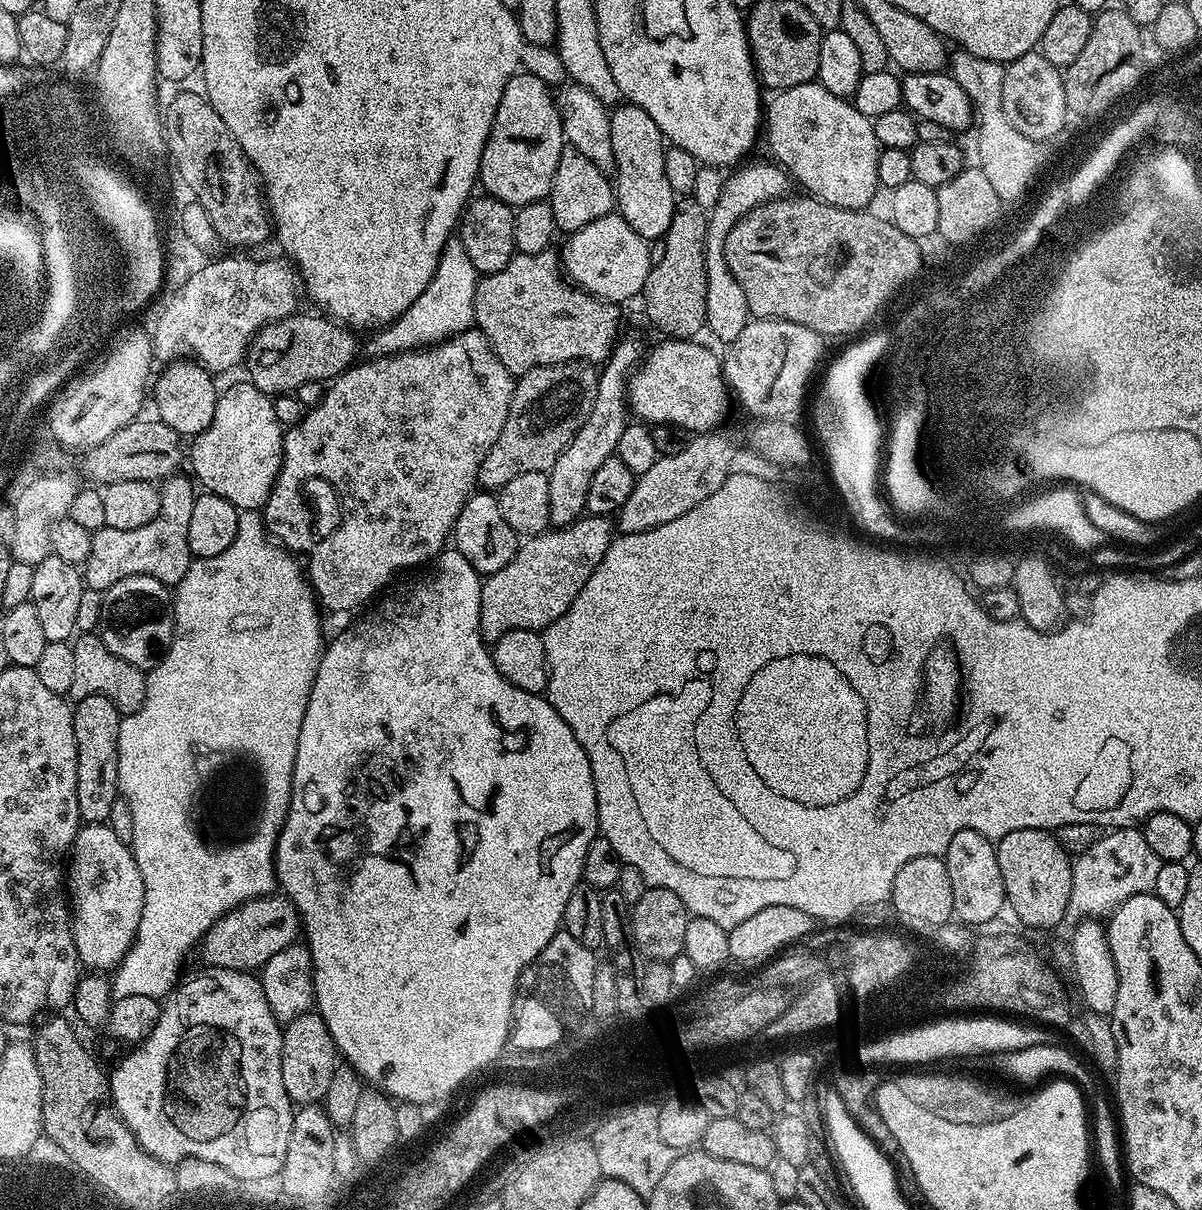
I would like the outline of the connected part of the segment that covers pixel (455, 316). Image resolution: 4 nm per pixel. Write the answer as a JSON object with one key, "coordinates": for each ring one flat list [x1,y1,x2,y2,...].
{"coordinates":[[458,238,448,241,448,245,442,250,438,270,434,270,434,278,430,278,430,286,418,294,416,301,412,303,398,319,392,321,383,330,377,331,364,346,362,352,367,359,377,360,383,356,393,356,399,352,411,352,417,348,423,348,430,344,439,344,441,340,449,340,460,332,467,332,476,323,474,314,474,294,476,293,476,282,478,273,474,262,466,255,466,246]]}

